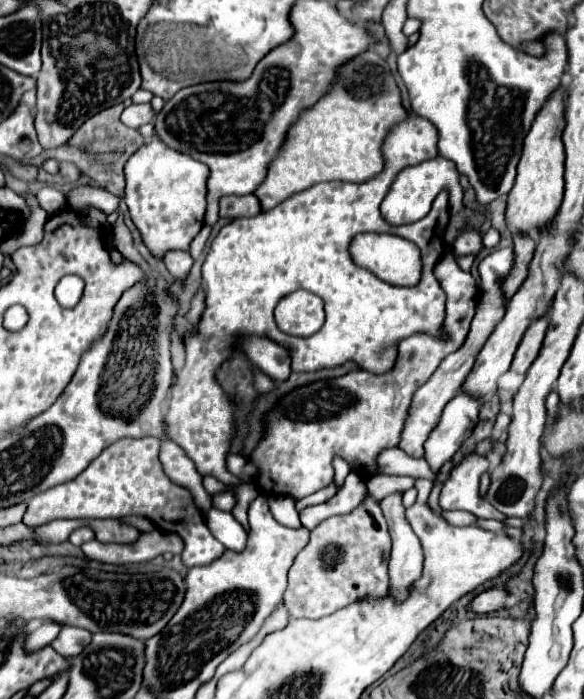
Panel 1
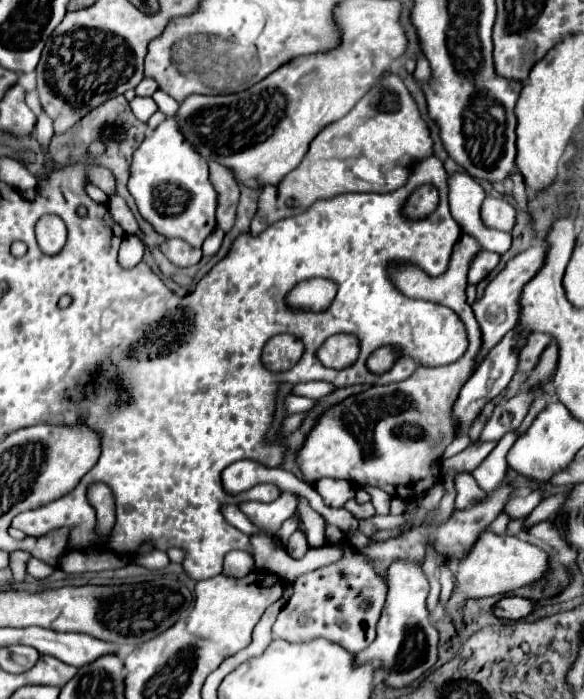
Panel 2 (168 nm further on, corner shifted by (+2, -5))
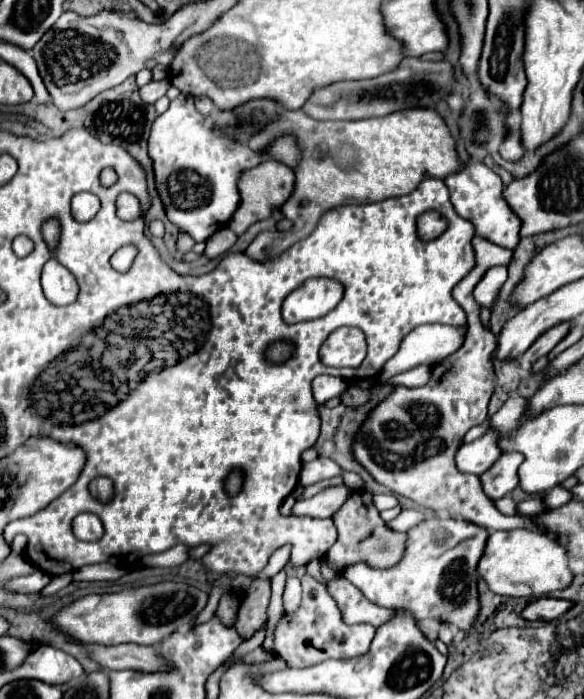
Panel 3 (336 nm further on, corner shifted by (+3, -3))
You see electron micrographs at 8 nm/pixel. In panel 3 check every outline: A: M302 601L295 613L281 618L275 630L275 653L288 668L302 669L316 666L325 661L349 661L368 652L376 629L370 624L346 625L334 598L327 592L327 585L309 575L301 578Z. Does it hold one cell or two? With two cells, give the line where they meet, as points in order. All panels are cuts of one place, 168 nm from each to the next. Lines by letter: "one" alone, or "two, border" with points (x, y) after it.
A: one

